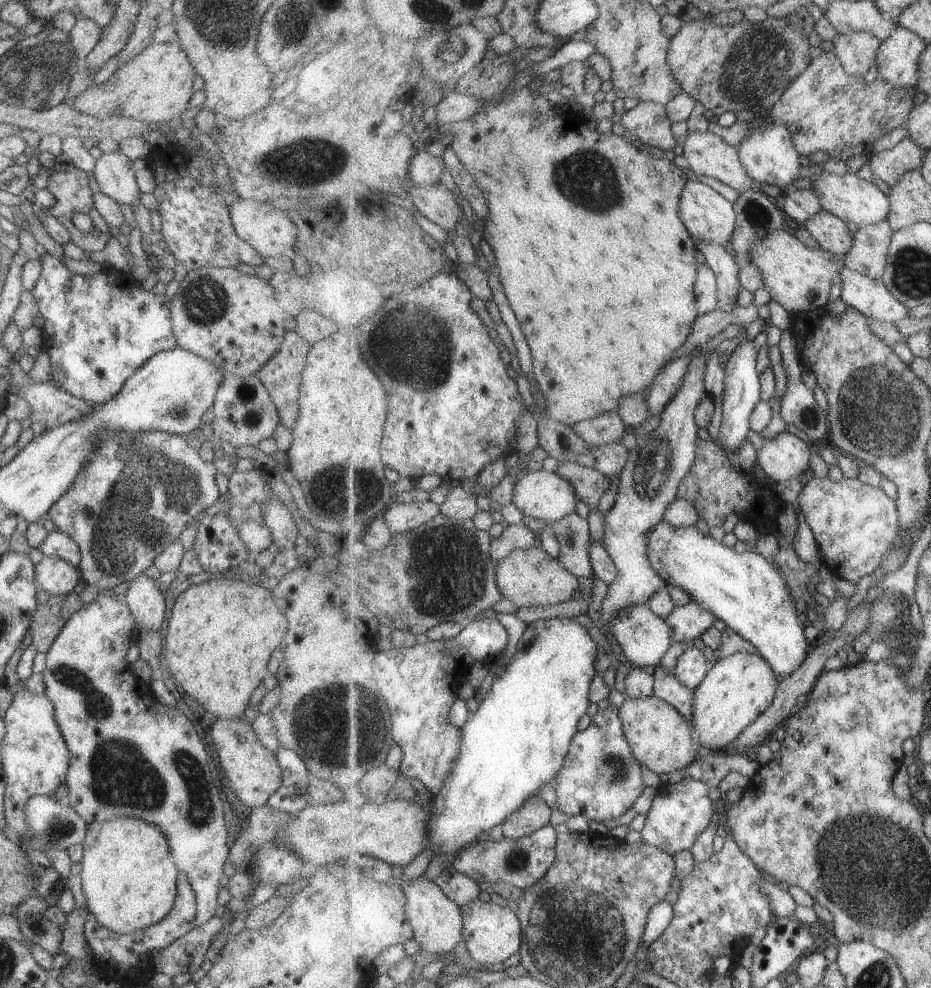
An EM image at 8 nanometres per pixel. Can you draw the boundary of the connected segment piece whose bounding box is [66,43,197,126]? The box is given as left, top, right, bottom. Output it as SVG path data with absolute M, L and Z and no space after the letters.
M153 43L137 58L118 68L101 86L88 88L76 99L66 100L71 108L96 119L133 117L146 125L170 123L182 117L192 98L197 71L178 43Z

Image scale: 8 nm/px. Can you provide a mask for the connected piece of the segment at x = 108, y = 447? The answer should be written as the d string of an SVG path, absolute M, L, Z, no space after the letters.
M147 431L138 434L114 434L98 442L98 448L88 456L88 464L76 476L74 484L56 500L46 517L52 519L58 530L68 535L80 549L79 572L82 581L95 590L114 588L155 564L154 559L170 542L176 542L188 524L200 519L203 510L216 504L220 491L213 462L204 461L198 450L188 444L185 436L168 432Z

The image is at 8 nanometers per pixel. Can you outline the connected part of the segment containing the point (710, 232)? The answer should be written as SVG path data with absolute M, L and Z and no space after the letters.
M701 180L690 182L684 192L681 202L683 220L695 236L699 249L700 241L707 241L721 246L732 242L737 226L737 211L735 204L724 198L722 194L704 184Z

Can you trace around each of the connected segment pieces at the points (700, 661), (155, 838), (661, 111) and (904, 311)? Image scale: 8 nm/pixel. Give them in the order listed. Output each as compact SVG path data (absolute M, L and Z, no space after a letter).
M687 648L679 658L679 664L675 670L683 684L689 688L698 689L708 674L712 671L712 664L708 656L700 648Z
M124 816L88 825L81 865L90 916L117 935L132 934L160 922L174 906L179 870L164 833L150 822Z
M642 101L623 116L623 124L638 140L664 151L673 151L677 140L669 109L653 101Z
M845 266L840 274L843 282L843 300L852 308L858 307L867 317L882 322L900 322L912 314L904 302L900 302L884 279L875 279Z

